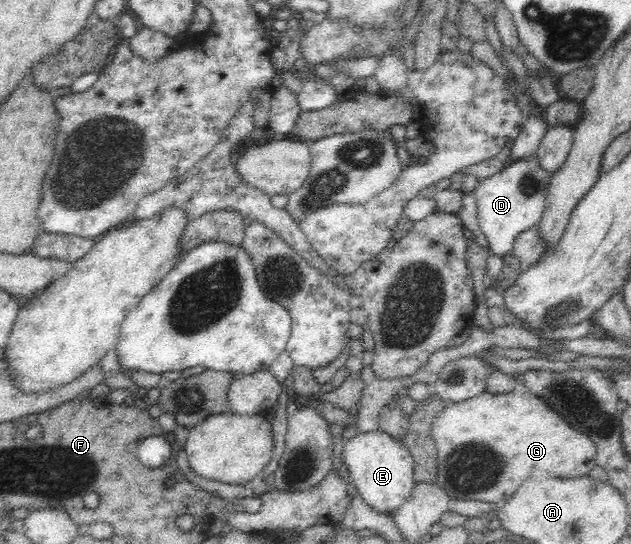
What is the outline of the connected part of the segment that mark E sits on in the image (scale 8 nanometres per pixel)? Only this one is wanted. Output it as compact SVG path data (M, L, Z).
M377 429L353 436L344 442L341 452L346 478L353 482L357 493L371 509L391 514L409 498L414 487L415 461L401 441Z

